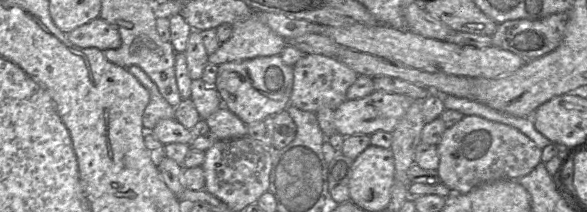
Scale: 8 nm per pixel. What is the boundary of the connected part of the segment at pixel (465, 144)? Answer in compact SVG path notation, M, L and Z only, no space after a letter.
M464 116L447 128L437 145L441 183L452 193L468 194L475 187L496 180L517 180L540 162L542 149L519 130L479 116Z

